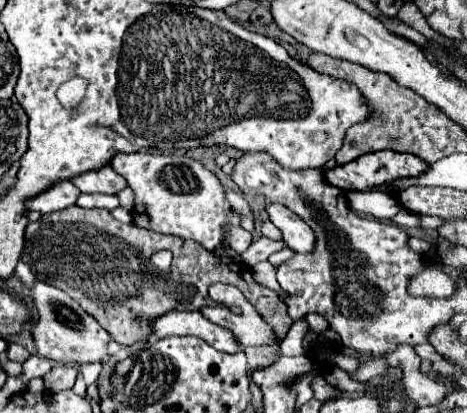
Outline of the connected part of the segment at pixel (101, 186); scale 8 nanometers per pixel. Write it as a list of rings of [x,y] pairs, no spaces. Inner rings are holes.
[[[110,164],[102,166],[100,170],[88,170],[70,180],[82,192],[100,192],[100,194],[116,194],[126,186],[126,180],[120,174],[116,174]]]

